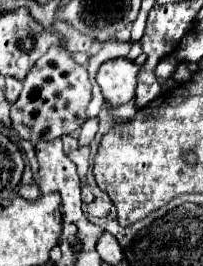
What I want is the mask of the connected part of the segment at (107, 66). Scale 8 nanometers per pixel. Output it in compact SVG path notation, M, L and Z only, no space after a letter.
M126 58L108 60L100 66L96 82L110 108L122 106L134 98L138 70L140 68Z

